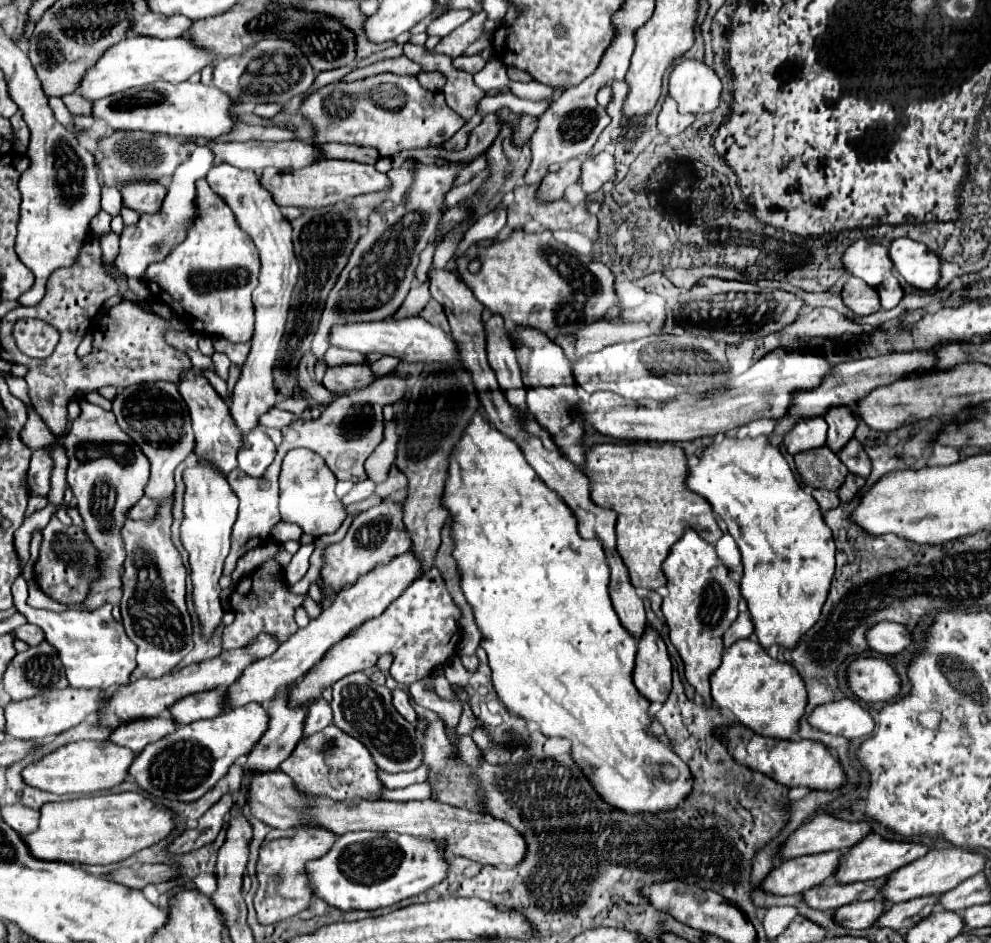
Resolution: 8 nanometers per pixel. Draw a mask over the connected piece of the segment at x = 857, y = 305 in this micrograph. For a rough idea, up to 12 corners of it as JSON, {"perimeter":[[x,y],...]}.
{"perimeter":[[858,278],[844,284],[842,300],[858,316],[880,310],[878,292]]}

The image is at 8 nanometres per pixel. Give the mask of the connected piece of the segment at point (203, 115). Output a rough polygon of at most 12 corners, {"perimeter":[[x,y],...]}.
{"perimeter":[[150,84],[92,102],[112,130],[216,138],[230,98],[204,84]]}

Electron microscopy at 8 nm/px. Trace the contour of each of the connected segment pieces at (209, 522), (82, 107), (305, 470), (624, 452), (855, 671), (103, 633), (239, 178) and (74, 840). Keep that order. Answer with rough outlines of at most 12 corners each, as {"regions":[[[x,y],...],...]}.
{"regions":[[[210,464],[184,472],[180,540],[202,638],[220,586],[238,498]],[[66,94],[66,108],[72,114],[90,116],[90,100]],[[290,450],[282,520],[310,536],[336,532],[344,504],[318,454]],[[596,444],[590,498],[616,512],[634,588],[658,590],[686,528],[722,538],[676,444]],[[854,658],[850,692],[864,702],[898,694],[898,674],[882,658]],[[112,604],[98,612],[14,606],[56,648],[72,688],[122,686],[136,646]],[[214,166],[210,188],[258,246],[252,348],[232,392],[242,434],[276,406],[272,368],[298,260],[260,176]],[[138,792],[42,806],[40,860],[112,864],[166,840],[174,812]]]}

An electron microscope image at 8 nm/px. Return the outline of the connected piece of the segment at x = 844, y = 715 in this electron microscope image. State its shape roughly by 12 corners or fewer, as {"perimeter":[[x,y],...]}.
{"perimeter":[[850,698],[820,704],[808,724],[848,740],[872,734],[872,716]]}

